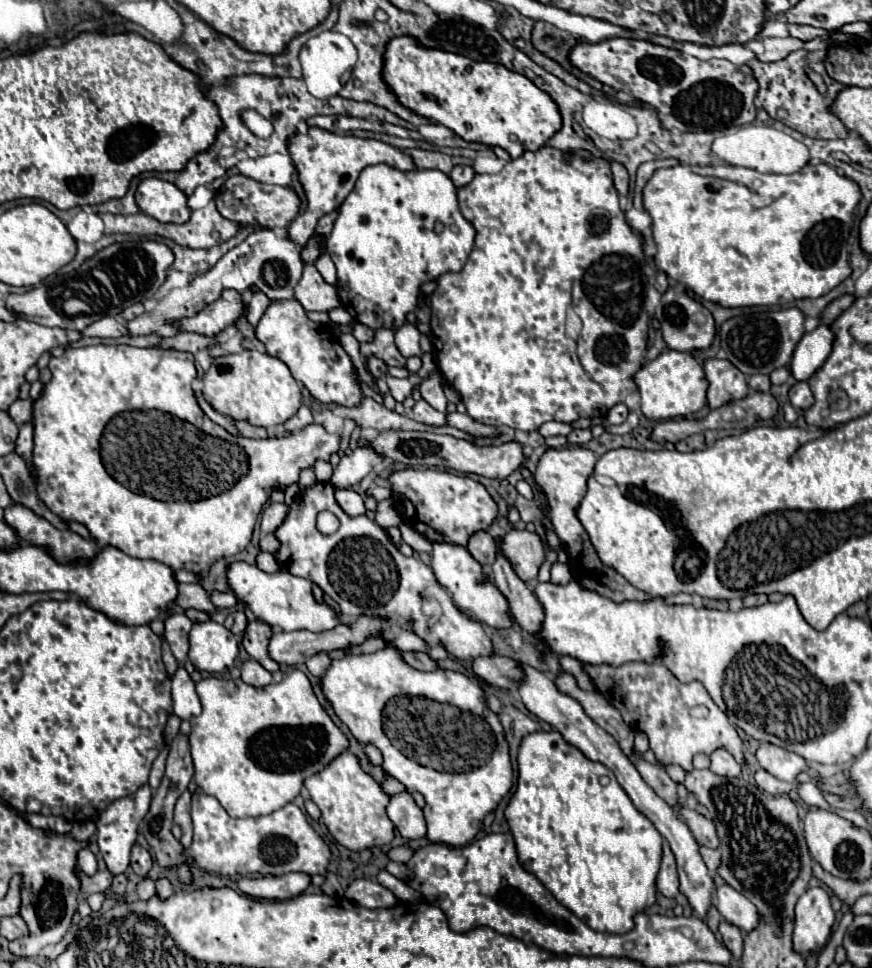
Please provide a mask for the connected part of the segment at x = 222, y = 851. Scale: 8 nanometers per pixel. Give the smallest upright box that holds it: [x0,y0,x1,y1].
[186,792,330,878]

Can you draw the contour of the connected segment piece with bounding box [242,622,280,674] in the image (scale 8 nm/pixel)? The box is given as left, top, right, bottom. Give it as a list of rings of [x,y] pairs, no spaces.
[[[250,622],[246,628],[246,636],[244,636],[244,648],[248,654],[256,658],[268,672],[278,672],[280,666],[268,658],[268,644],[270,640],[270,626],[266,622]]]

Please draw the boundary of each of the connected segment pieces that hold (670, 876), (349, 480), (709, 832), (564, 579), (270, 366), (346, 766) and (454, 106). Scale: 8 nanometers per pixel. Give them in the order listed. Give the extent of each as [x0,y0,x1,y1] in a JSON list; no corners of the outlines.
[[656,844,680,898],[330,448,382,488],[680,808,718,848],[552,562,570,584],[202,350,302,428],[304,752,394,852],[382,36,562,158]]

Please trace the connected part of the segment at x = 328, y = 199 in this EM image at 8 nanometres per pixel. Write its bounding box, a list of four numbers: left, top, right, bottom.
[288,128,416,248]

